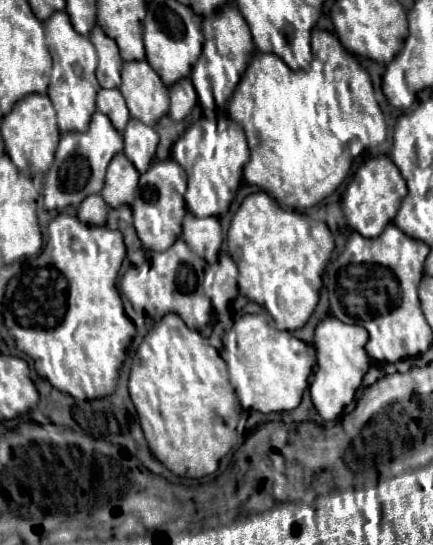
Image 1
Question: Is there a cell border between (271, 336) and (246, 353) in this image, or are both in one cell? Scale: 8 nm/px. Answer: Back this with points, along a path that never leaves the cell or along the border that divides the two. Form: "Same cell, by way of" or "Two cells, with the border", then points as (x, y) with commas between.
Same cell, by way of (271, 337)

